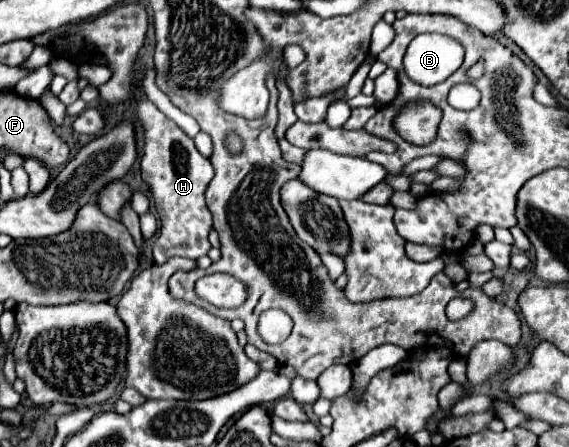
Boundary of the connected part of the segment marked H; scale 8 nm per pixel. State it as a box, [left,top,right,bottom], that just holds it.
[135,103,215,265]

